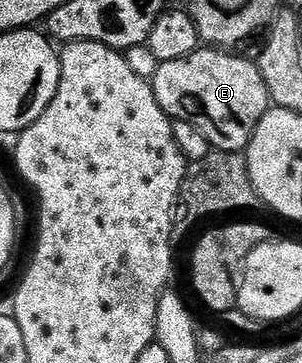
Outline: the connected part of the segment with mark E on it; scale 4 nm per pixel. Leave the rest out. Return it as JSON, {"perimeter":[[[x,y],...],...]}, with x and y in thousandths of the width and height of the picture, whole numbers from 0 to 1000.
{"perimeter":[[[656,129],[642,146],[606,163],[530,171],[520,204],[500,218],[513,273],[526,273],[540,306],[563,325],[629,333],[636,344],[659,350],[659,361],[685,372],[695,402],[738,421],[798,421],[821,413],[844,350],[897,298],[884,229],[861,187],[841,171],[834,179],[818,160],[781,157],[772,146],[781,143],[748,140],[732,129]]]}

